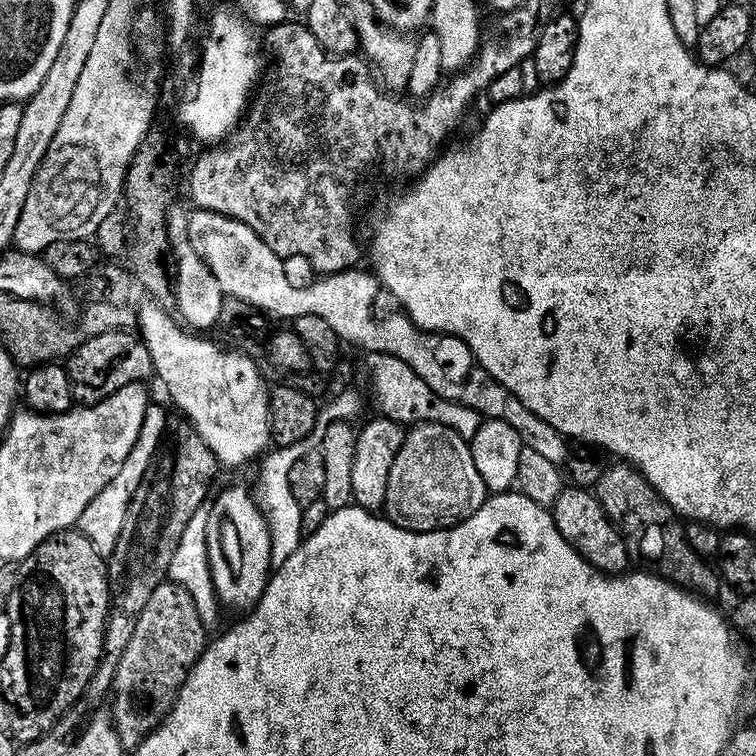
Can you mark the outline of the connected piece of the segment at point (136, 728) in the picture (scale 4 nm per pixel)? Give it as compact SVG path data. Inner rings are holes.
M165 582L154 590L146 610L136 619L134 638L118 658L116 681L112 684L112 716L114 727L125 745L138 746L152 735L167 718L180 687L209 643L209 629L198 614L194 598L182 585Z

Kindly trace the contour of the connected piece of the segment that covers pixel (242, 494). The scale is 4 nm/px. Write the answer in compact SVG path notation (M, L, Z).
M242 486L226 489L208 513L208 564L217 600L223 607L241 612L255 607L272 572L272 533L255 497Z

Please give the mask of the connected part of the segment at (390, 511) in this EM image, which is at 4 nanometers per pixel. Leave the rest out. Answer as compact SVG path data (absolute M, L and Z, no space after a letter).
M421 423L412 429L414 429L413 432L409 431L405 435L404 443L400 446L400 453L394 458L388 478L383 511L386 513L387 519L407 532L440 532L444 528L452 528L460 521L468 519L474 511L474 503L472 504L474 476L470 471L469 461L466 459L465 453L464 456L460 453L453 433L442 425Z

